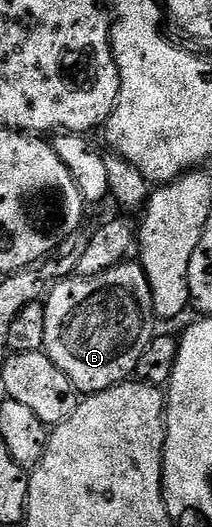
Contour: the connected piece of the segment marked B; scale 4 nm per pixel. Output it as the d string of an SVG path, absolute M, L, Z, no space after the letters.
M123 261L104 273L96 273L92 277L75 274L73 277L67 277L55 282L51 287L54 288L51 289L50 296L48 296L48 291L44 299L44 350L46 356L66 374L68 381L72 381L72 385L78 392L86 395L95 395L97 391L114 387L117 383L127 382L138 370L140 353L144 353L144 349L148 349L148 345L154 340L156 334L156 328L154 328L156 316L154 314L154 306L152 305L152 289L148 285L148 277L144 273L141 263L137 261Z

